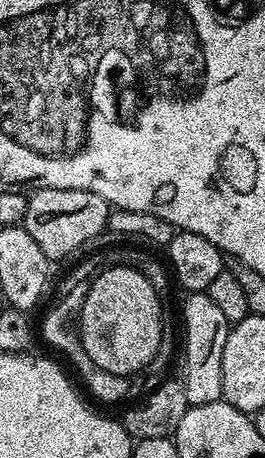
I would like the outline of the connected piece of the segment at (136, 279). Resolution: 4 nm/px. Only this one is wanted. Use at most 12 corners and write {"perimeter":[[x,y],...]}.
{"perimeter":[[134,268],[89,281],[86,356],[128,378],[163,347],[165,307]]}

